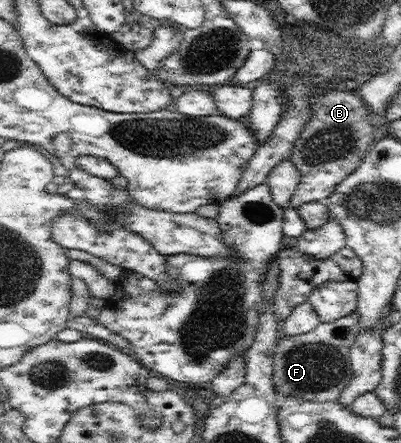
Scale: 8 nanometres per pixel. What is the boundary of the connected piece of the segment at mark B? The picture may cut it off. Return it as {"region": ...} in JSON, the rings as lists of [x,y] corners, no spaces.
{"region":[[[323,89],[322,97],[314,99],[312,121],[304,128],[302,135],[297,139],[295,149],[291,155],[296,167],[302,171],[304,178],[294,194],[292,206],[300,209],[301,205],[311,201],[326,201],[334,195],[337,187],[350,178],[365,161],[365,157],[370,153],[377,139],[377,127],[371,118],[370,105],[361,96],[350,91],[340,91],[340,89]]]}

